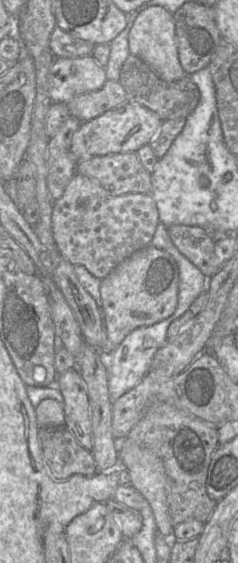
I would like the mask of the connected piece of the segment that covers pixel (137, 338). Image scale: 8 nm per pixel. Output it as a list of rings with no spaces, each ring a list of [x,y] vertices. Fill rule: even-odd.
[[[162,320],[151,326],[134,329],[124,340],[108,354],[105,354],[105,365],[108,374],[109,396],[114,403],[126,392],[137,386],[143,377],[151,370],[151,364],[156,352],[167,342],[167,330],[170,320]]]

